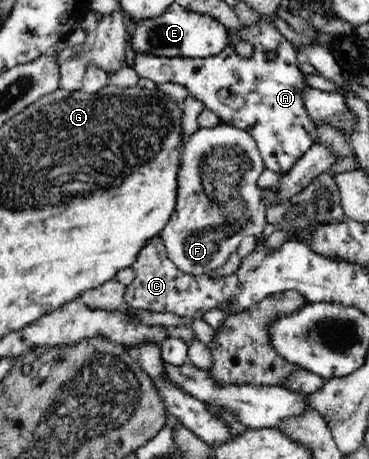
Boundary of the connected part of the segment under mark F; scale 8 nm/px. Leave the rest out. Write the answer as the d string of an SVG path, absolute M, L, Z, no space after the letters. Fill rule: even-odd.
M228 124L199 127L192 136L181 140L178 148L178 173L176 173L175 211L164 225L162 238L172 260L188 274L208 275L222 267L228 257L248 236L259 236L264 230L266 211L270 199L258 186L258 177L264 171L265 163L257 141L250 133Z

